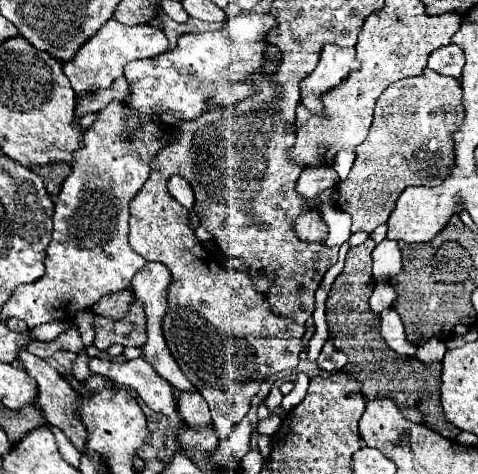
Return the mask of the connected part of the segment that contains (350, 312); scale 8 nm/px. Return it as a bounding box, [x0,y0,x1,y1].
[327,237,459,439]

